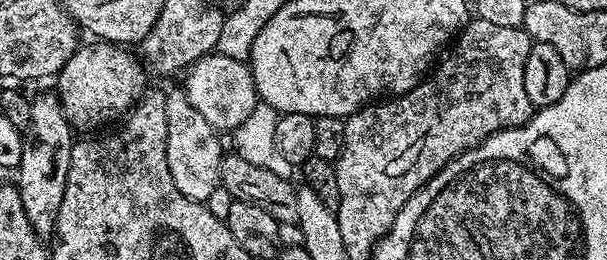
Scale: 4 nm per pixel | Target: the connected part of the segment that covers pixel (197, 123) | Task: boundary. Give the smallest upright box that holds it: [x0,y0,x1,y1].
[166,92,226,203]

